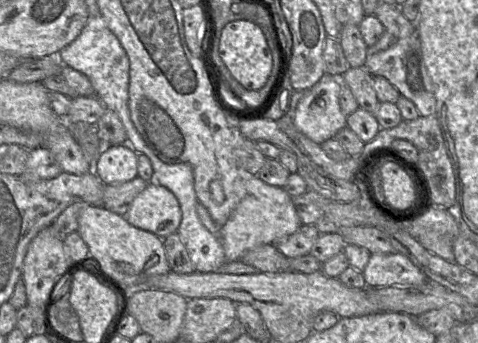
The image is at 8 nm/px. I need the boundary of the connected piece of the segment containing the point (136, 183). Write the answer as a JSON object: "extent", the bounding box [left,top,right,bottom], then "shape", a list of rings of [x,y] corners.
{"extent":[102,176,148,216],"shape":[[[139,176],[126,182],[107,184],[104,186],[102,206],[123,216],[135,197],[144,190],[147,184],[148,182]]]}

